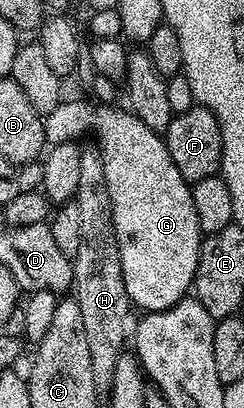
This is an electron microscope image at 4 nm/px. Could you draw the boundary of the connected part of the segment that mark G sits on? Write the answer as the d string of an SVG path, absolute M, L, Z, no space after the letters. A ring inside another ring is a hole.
M73 99L70 103L69 100L63 101L50 115L44 116L45 138L50 144L72 143L84 140L84 135L88 131L93 131L94 137L97 138L95 146L103 157L103 174L107 176L107 193L111 193L111 213L113 214L115 241L119 241L119 261L123 265L123 285L127 285L129 302L134 308L142 307L140 310L145 313L171 309L180 299L186 298L190 294L195 269L199 265L203 233L199 229L199 217L195 217L195 201L191 201L192 186L185 180L183 173L179 173L179 169L175 169L175 161L171 161L171 153L167 153L165 140L158 132L147 129L147 125L143 125L143 121L139 121L139 117L135 117L132 111L128 109L120 111L120 106L117 105L98 105L93 101L88 102L84 103L81 99Z

